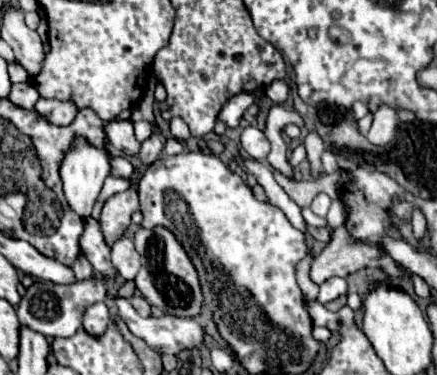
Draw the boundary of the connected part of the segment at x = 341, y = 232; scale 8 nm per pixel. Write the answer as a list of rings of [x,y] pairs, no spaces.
[[[341,225],[341,227],[337,227],[331,233],[331,241],[325,245],[325,249],[319,255],[313,257],[313,261],[311,261],[311,281],[321,285],[323,281],[327,281],[331,277],[347,277],[349,273],[355,273],[355,271],[359,271],[363,267],[381,267],[391,277],[399,277],[401,275],[401,267],[385,251],[381,251],[379,247],[375,247],[369,241],[365,241],[365,243],[353,241],[349,237],[347,229]]]

